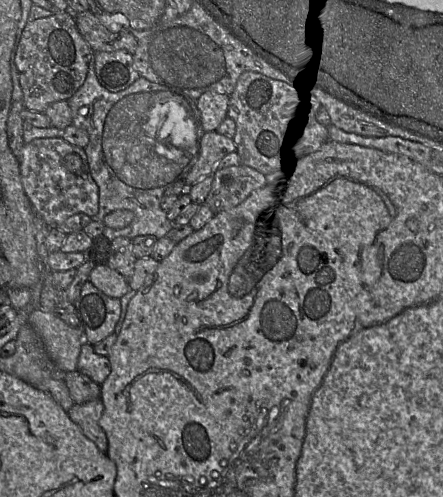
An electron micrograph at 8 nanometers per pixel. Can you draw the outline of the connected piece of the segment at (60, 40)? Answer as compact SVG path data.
M70 10L29 21L21 34L14 59L25 109L44 113L50 104L67 101L84 83L93 54L94 52L79 33L75 15Z

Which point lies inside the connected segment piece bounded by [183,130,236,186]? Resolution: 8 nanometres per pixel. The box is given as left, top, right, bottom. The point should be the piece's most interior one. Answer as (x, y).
(213, 146)

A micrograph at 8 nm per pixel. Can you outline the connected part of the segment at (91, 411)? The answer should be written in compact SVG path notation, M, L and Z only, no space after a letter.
M99 398L83 404L74 403L67 412L70 419L79 426L84 435L94 442L101 452L107 454L108 439L99 424L103 410L104 406Z

